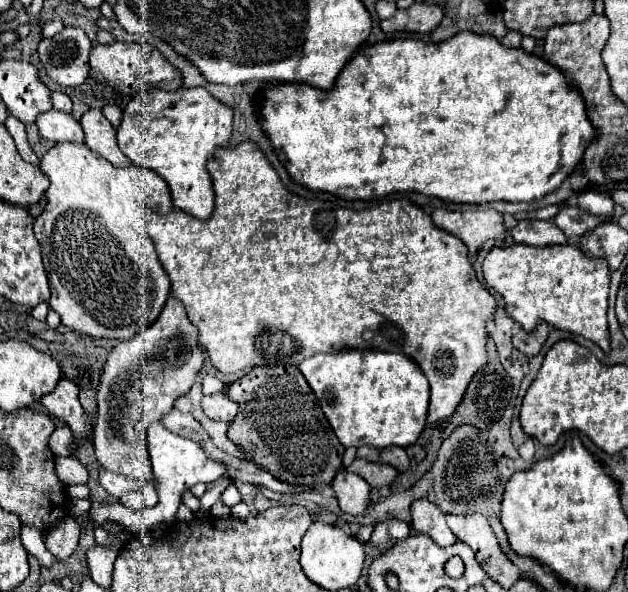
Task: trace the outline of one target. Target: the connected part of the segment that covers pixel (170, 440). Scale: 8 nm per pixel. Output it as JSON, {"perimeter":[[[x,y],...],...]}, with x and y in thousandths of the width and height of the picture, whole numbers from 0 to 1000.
{"perimeter":[[[244,715],[234,728],[234,752],[237,752],[237,769],[240,769],[240,785],[244,785],[244,799],[250,809],[250,833],[253,833],[253,850],[244,860],[231,860],[228,863],[213,863],[205,856],[193,856],[189,846],[180,850],[158,850],[148,846],[145,850],[145,873],[154,887],[164,887],[170,880],[180,883],[193,883],[199,887],[205,897],[212,897],[213,904],[223,904],[228,897],[247,894],[256,883],[272,883],[279,880],[279,867],[288,853],[288,836],[298,823],[311,819],[311,816],[339,816],[349,806],[358,806],[358,792],[355,782],[349,779],[336,779],[326,762],[320,758],[320,752],[314,752],[304,742],[291,742],[272,728],[266,728],[256,715]]]}

